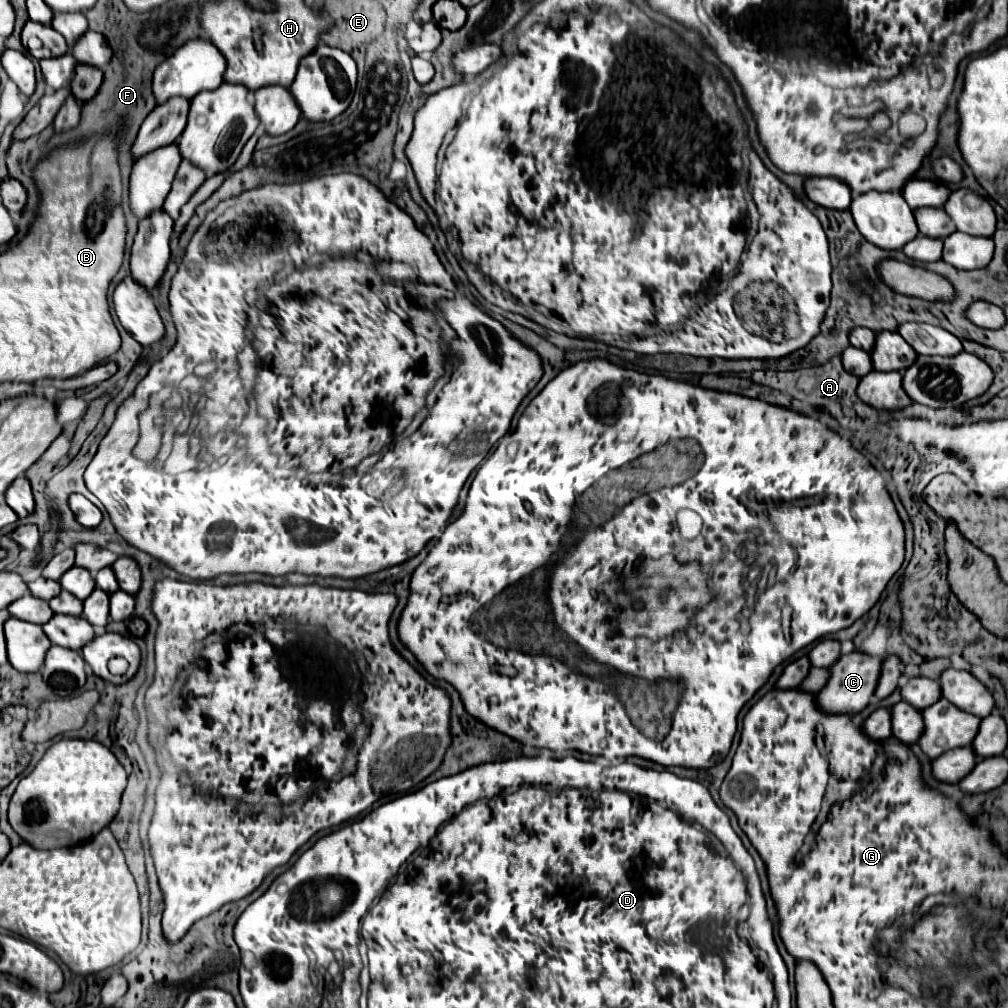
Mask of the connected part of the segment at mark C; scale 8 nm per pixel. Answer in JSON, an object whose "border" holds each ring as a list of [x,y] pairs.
{"border":[[[860,650],[840,656],[840,660],[830,668],[832,676],[830,676],[828,684],[816,694],[818,706],[830,714],[846,714],[846,712],[856,714],[856,712],[864,710],[876,690],[882,662],[884,662],[884,656],[870,656]]]}

